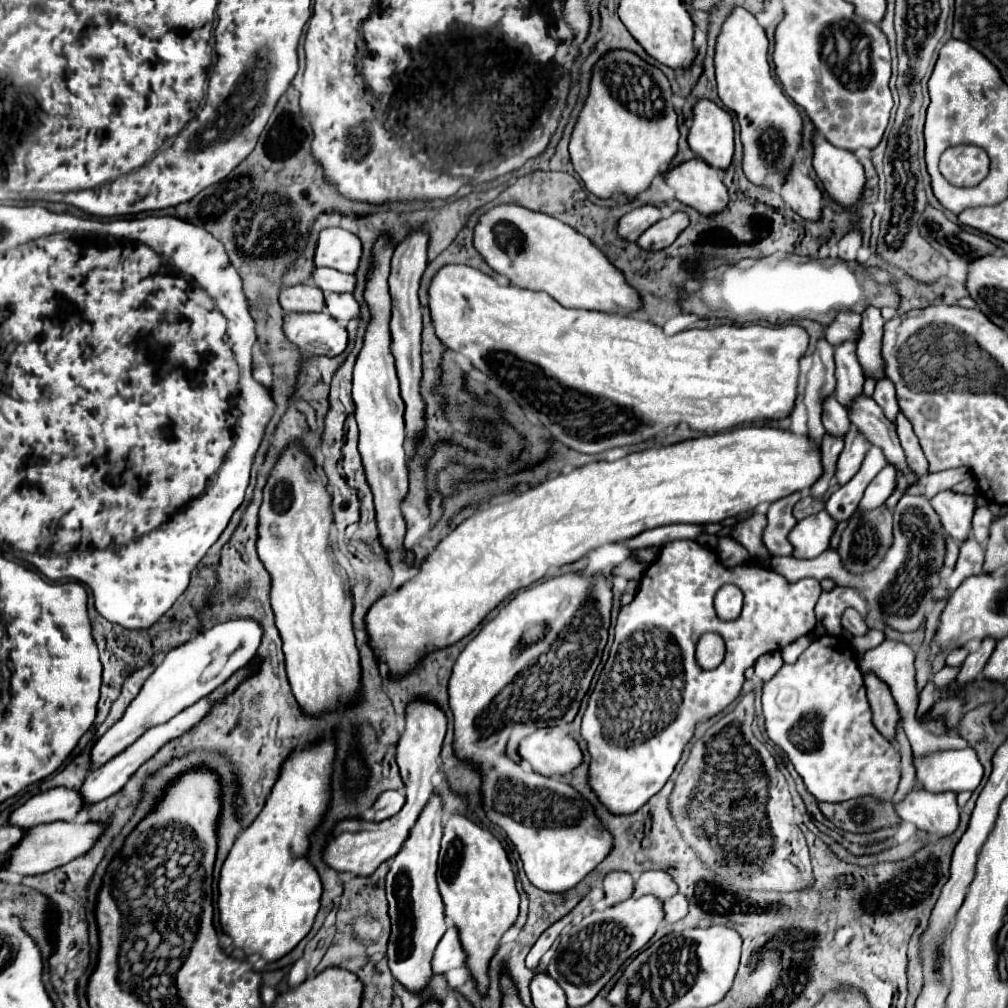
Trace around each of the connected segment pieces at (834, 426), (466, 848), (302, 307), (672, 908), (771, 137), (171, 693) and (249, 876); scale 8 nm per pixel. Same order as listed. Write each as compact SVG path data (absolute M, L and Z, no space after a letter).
M830 397L830 401L826 401L826 405L824 405L822 423L824 423L826 433L832 437L844 437L852 427L846 409L842 409L842 405L838 405L838 401L834 401L834 397Z
M452 813L444 823L438 859L438 887L444 899L446 915L456 923L460 941L468 955L468 967L480 991L488 987L488 961L498 949L500 937L518 917L520 895L516 891L514 871L500 841L478 827L462 813Z
M300 283L286 287L280 293L280 305L286 313L320 313L326 311L326 297L322 289L310 283Z
M678 893L678 895L670 897L666 901L666 923L674 923L674 921L680 921L682 917L686 917L688 907L690 907L690 903L688 903L686 895Z
M736 7L726 19L716 43L714 63L718 97L736 113L740 123L744 147L742 169L746 179L762 189L780 189L792 165L802 159L802 117L770 73L768 39L752 13Z
M228 619L196 633L186 643L168 651L162 663L154 669L154 673L144 681L140 693L130 703L124 717L96 741L96 745L92 747L92 765L98 767L110 761L130 743L134 743L136 737L140 737L146 729L166 723L182 709L194 705L198 697L212 693L218 685L222 685L222 681L226 681L234 671L238 671L256 655L262 635L264 629L256 619Z
M322 741L318 745L308 745L304 749L296 749L282 765L282 773L266 799L260 815L248 825L234 847L230 849L218 883L218 911L220 911L220 927L232 939L234 949L242 949L246 957L260 955L266 963L278 961L288 955L312 929L314 917L320 907L322 883L316 869L306 859L308 835L318 827L324 811L330 803L330 775L332 775L332 759L334 759L334 743Z

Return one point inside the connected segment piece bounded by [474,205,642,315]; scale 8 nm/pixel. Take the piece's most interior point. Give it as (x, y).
(535, 251)

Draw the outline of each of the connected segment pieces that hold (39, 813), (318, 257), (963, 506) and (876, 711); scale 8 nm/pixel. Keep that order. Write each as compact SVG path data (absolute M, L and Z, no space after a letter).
M56 787L30 797L22 807L10 815L10 823L32 829L50 821L74 821L86 807L80 791L68 787Z
M330 227L320 233L314 261L318 267L332 267L342 273L356 273L362 259L362 243L346 229Z
M942 491L932 499L934 511L938 511L942 527L958 543L964 543L972 533L972 517L976 511L972 495L958 495Z
M866 673L864 675L864 687L866 687L866 695L868 695L868 703L872 709L872 719L874 719L874 727L890 741L894 741L894 729L896 729L896 721L898 721L898 707L890 695L888 685L878 679L874 673Z

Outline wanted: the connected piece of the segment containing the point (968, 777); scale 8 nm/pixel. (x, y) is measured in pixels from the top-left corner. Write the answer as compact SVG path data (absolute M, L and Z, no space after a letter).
M972 747L966 749L948 749L948 751L934 751L924 757L912 757L914 769L916 769L916 781L922 785L926 791L974 791L980 781L982 781L982 765L978 761L978 755Z

